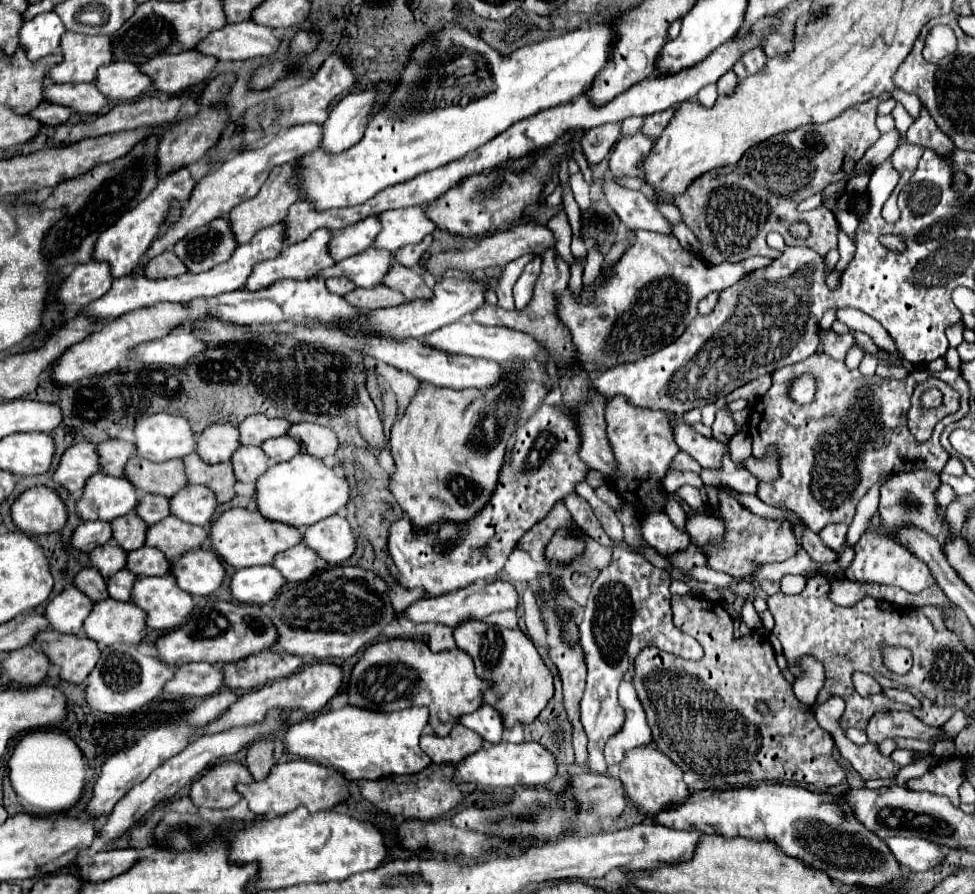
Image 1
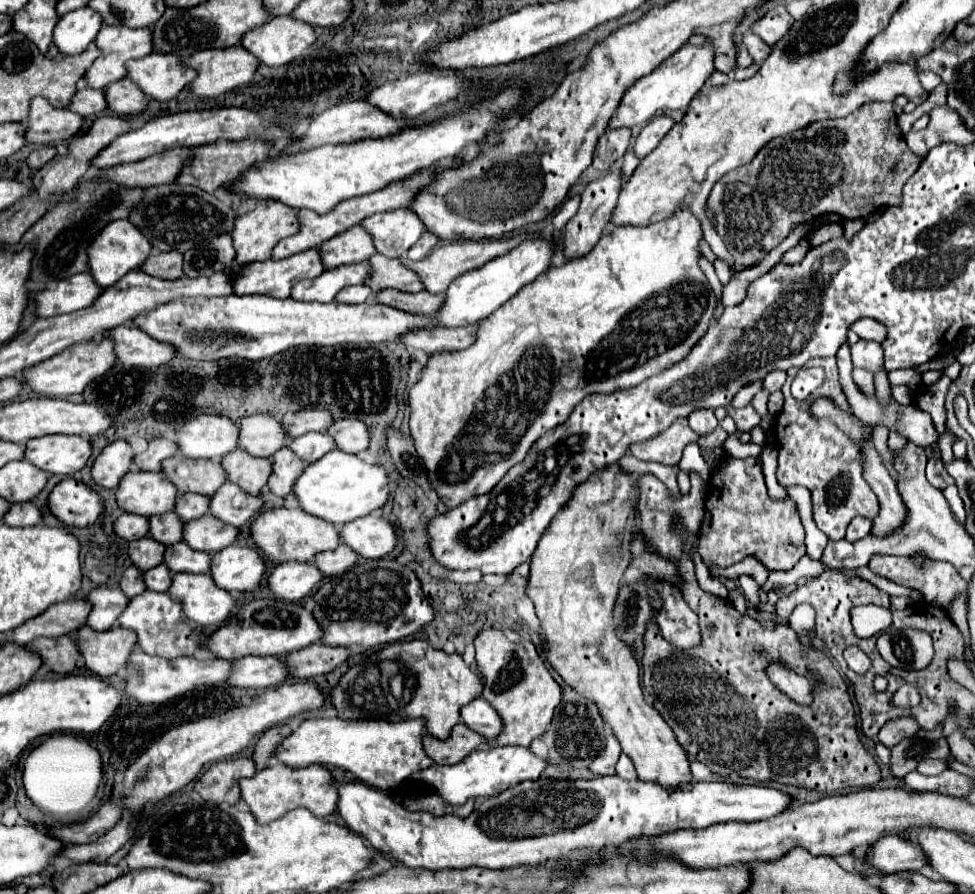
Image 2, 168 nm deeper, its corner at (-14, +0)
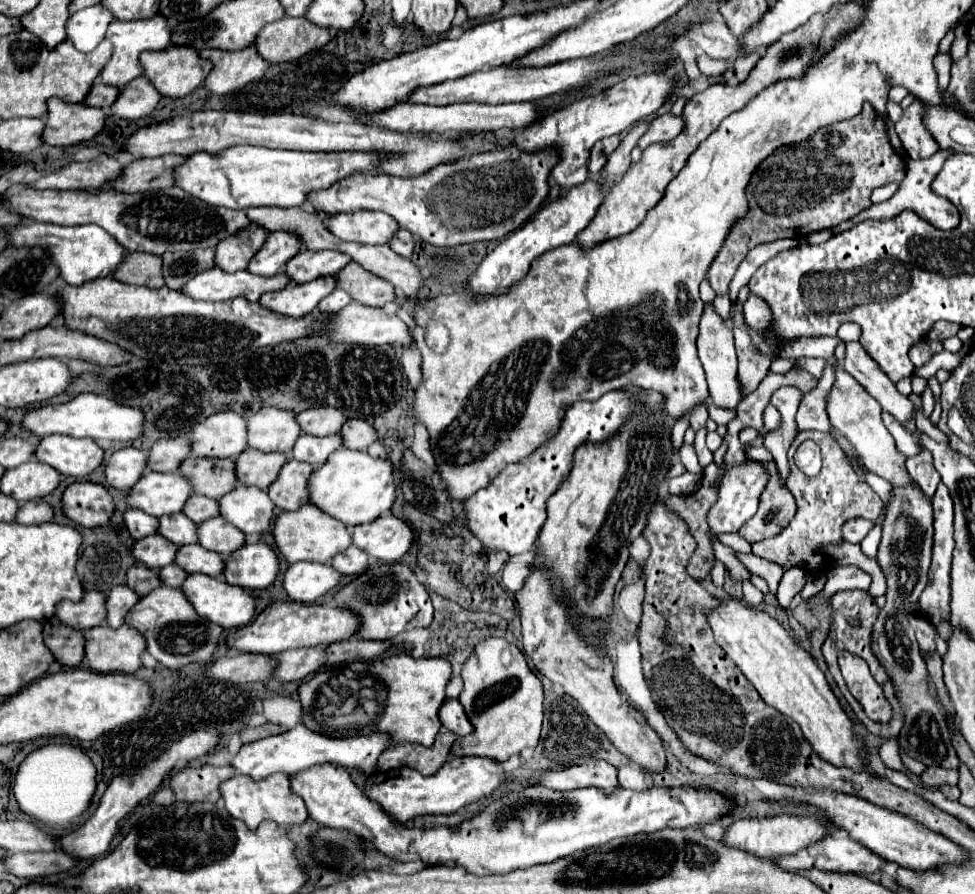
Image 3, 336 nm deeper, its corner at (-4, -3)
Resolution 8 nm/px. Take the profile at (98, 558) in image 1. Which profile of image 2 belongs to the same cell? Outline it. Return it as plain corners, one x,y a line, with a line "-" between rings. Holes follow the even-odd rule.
138,538
138,540
132,540
130,542
130,560
140,568
140,570
150,570
158,564
164,562
164,552
166,552
166,546
156,542
154,538

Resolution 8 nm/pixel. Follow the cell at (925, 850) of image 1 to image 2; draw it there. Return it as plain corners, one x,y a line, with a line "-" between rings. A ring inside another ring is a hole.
886,834
878,838
872,846
868,846
864,858
868,866
876,870
890,870
890,872
902,872
902,870
920,870
920,866
926,866
922,862
922,854
910,846
910,842
902,842
898,834

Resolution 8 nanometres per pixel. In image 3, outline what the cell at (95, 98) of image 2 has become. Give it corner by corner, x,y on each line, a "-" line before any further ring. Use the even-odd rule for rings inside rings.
96,81
88,93
88,97
84,99
86,105
92,105
92,107
100,107
100,109
106,109
114,103
118,95
118,89
116,87
110,87
110,85
104,85
100,81

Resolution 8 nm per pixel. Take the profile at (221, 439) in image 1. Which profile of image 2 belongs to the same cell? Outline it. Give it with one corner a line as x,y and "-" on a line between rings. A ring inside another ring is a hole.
254,414
240,420
240,448
254,456
272,456
288,446
288,434
278,416

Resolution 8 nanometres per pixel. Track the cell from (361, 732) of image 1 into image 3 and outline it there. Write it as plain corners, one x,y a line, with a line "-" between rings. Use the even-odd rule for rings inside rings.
304,723
296,725
294,729
282,733
282,735
274,735
274,737
266,737
248,745
242,745
240,753
232,759
232,765
236,769
236,773
248,775
252,779
264,779
272,773
288,773
294,775
302,769
310,769
314,765
322,765
322,763
332,763
332,765
342,765
342,767
352,767
358,773
362,773
364,777
370,777
372,773
378,773
378,757
380,753
384,753
384,749
390,747
392,737
388,737
388,733
370,733
370,735
354,735
354,737
326,737
320,735
316,731
310,731

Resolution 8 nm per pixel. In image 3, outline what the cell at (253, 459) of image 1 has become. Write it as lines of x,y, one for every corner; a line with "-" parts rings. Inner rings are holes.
288,459
284,469
280,469
276,481
268,487
268,497
272,503
284,511
294,511
300,505
308,503
306,479
312,473
312,465
300,463
296,459

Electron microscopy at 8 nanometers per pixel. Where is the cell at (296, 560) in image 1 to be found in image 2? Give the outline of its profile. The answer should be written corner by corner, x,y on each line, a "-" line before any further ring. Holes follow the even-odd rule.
340,544
338,550
330,550
326,554
318,554
318,558
314,558
314,564
326,574
326,576
336,576
336,574
344,574
350,566
356,564
360,556
346,544

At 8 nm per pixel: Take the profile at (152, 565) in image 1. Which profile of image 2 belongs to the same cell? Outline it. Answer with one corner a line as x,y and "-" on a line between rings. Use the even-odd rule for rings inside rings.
178,542
174,546
168,546
164,564
170,566
174,572
210,572
212,554
194,550
186,546
186,542

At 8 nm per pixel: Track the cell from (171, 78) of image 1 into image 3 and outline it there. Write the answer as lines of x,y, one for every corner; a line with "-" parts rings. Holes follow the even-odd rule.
254,45
240,51
208,49
208,55
202,53
202,57
208,57
208,61
212,61
204,89
214,95
228,95
252,81
258,81
268,67

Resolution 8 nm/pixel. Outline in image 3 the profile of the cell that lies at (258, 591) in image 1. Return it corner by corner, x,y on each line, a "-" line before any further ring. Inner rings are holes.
300,561
286,569
282,587
292,601
314,603
318,597
328,593
340,583
342,575
330,565

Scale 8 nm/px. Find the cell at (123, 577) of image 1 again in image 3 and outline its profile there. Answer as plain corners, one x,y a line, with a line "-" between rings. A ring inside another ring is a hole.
166,565
164,569
160,569
158,577
160,577
160,583
162,583
162,585
180,587
182,581
186,579
186,571
182,571
178,565

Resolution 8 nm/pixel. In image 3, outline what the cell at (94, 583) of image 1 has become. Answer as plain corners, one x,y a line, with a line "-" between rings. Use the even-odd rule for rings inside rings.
134,565
128,569
126,573
126,585
138,595
138,597
144,597
146,593
150,593
152,589
160,587
160,581
158,581
158,575
156,571
144,567
144,565

